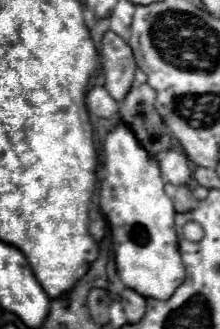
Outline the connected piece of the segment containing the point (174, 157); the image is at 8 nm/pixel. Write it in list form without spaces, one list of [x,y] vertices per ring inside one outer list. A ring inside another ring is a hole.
[[[168,150],[160,158],[160,174],[168,184],[188,184],[192,180],[192,166],[182,150]]]

